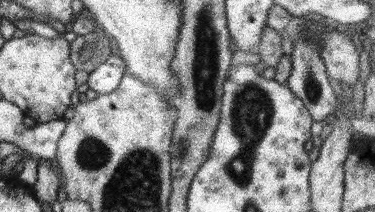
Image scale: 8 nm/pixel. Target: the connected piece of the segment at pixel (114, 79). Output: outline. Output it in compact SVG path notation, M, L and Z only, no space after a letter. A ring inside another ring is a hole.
M110 55L106 62L89 73L87 81L89 88L95 90L97 94L114 92L118 88L126 68L122 57Z

